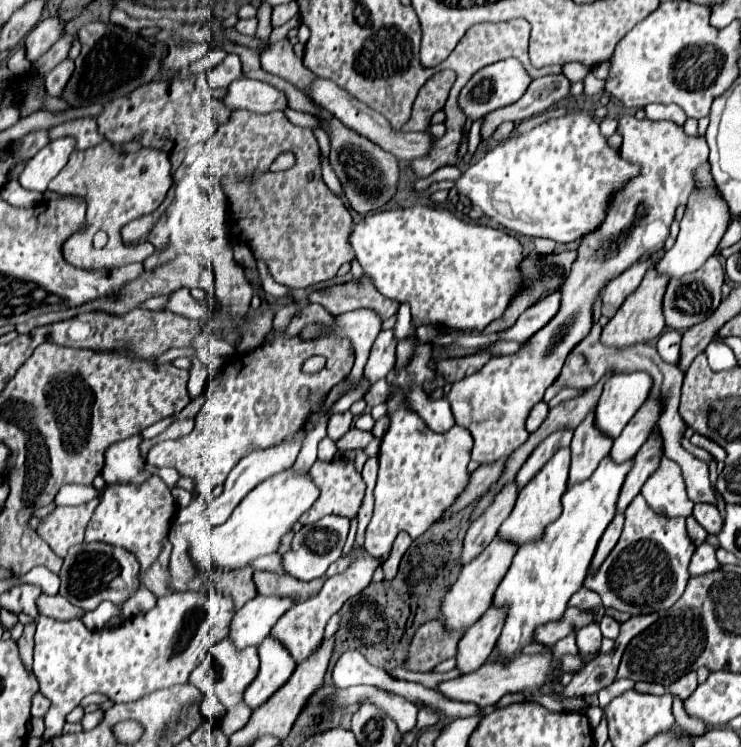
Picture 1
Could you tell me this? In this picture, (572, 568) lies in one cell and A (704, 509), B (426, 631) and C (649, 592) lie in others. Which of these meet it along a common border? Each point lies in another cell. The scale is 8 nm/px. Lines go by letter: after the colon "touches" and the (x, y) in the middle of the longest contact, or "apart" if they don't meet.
A: apart
B: apart
C: touches (584, 578)

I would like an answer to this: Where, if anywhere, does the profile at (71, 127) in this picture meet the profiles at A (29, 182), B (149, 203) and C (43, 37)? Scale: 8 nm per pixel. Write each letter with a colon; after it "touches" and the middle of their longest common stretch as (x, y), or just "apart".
A: touches (66, 136)
B: touches (89, 148)
C: apart

